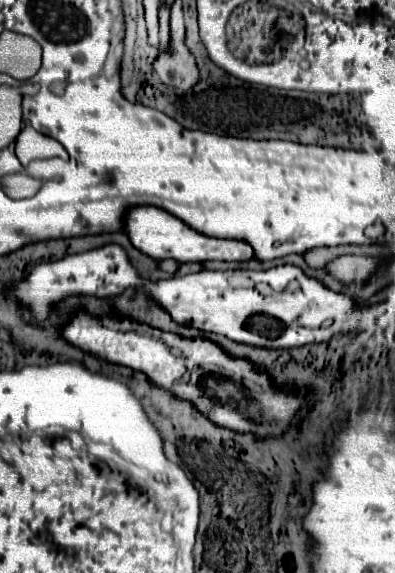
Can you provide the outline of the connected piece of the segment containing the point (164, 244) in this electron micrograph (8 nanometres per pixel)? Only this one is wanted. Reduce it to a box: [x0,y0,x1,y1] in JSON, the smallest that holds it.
[124,206,252,264]

